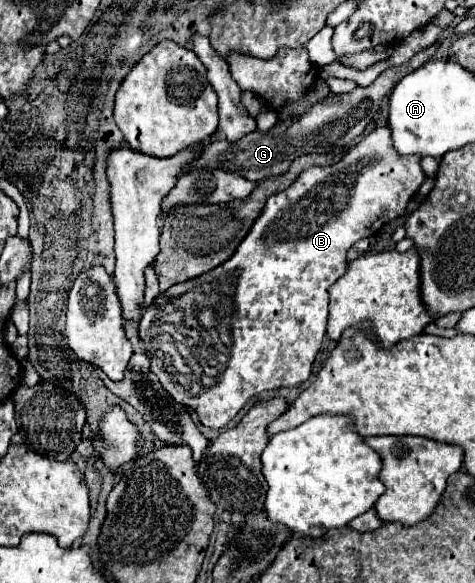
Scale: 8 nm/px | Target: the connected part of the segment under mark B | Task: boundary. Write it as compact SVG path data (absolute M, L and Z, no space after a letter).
M377 127L373 129L369 135L365 135L357 145L353 145L343 157L341 161L333 163L333 165L327 165L327 167L311 167L311 169L305 169L295 181L291 187L287 187L285 191L277 193L277 195L271 195L263 207L263 211L259 213L257 221L253 221L251 225L251 231L247 233L247 237L241 241L241 245L237 247L237 251L233 253L231 259L227 259L225 263L221 263L219 267L215 267L213 271L209 273L203 273L201 277L195 277L195 279L189 279L181 285L175 285L167 291L163 291L143 313L141 317L141 339L145 343L145 355L149 357L151 361L151 369L153 373L157 373L157 377L161 379L161 385L163 389L169 391L169 395L177 401L177 403L183 403L191 409L197 411L199 415L199 421L207 427L213 427L213 429L219 429L219 427L225 427L241 409L243 405L257 393L261 391L271 391L271 389L279 389L279 387L295 387L295 385L301 385L309 379L311 375L311 365L315 361L315 355L317 351L321 349L321 343L323 343L323 337L325 337L325 325L327 325L327 303L329 303L329 295L327 295L327 289L331 287L333 281L337 281L349 267L349 261L347 261L347 251L353 247L355 241L363 239L363 237L369 237L377 231L377 221L380 219L379 229L381 229L386 223L391 222L391 219L403 215L405 211L405 205L409 203L409 199L413 197L413 193L419 189L419 185L423 183L425 175L419 167L419 155L407 155L407 157L401 157L397 155L393 149L391 149L391 131L389 127Z

